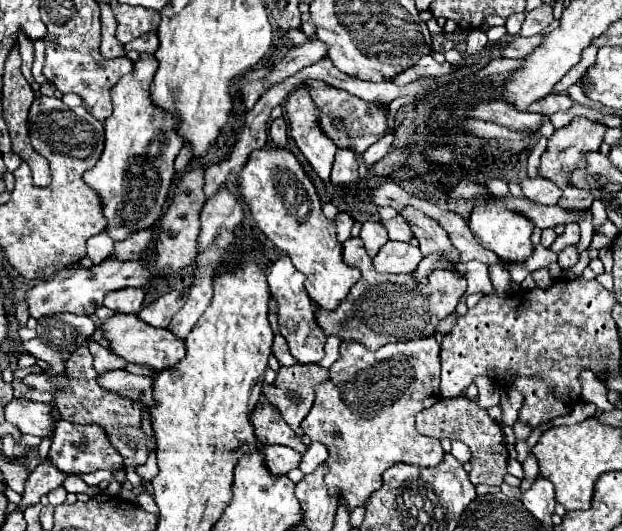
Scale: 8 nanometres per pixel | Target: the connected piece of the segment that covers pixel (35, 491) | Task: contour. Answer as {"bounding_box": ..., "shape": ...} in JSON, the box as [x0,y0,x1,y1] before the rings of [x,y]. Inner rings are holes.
{"bounding_box":[16,460,64,512],"shape":[[[44,460],[42,464],[38,464],[38,468],[26,478],[24,484],[24,492],[22,492],[22,502],[18,504],[16,510],[24,512],[28,506],[34,506],[40,502],[40,496],[56,490],[58,486],[62,486],[64,482],[64,474],[54,468],[54,464],[48,460]]]}

